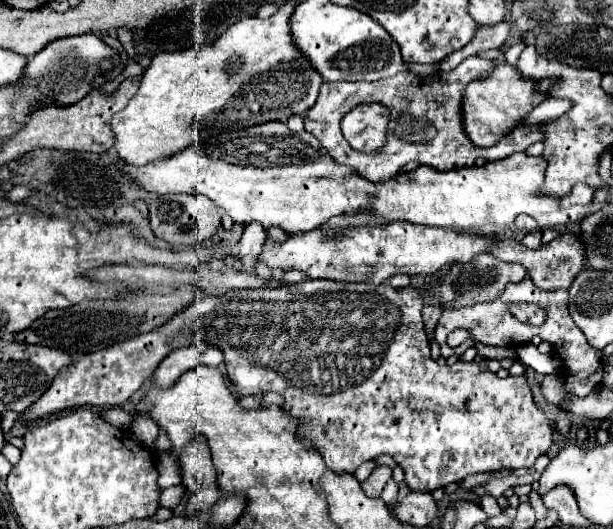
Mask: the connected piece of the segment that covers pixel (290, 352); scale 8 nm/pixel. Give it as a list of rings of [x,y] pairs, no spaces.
[[[304,280],[286,288],[278,288],[278,290],[232,290],[224,296],[202,296],[198,298],[194,304],[190,304],[190,308],[186,308],[184,316],[174,316],[174,320],[170,320],[170,324],[158,328],[158,332],[148,332],[146,336],[136,336],[134,340],[126,340],[122,344],[114,344],[110,348],[92,352],[92,354],[84,354],[78,360],[74,360],[72,364],[68,364],[66,368],[62,368],[56,378],[52,380],[50,388],[38,398],[38,402],[34,402],[26,412],[22,412],[18,416],[16,422],[24,422],[30,424],[32,420],[44,418],[48,414],[56,414],[68,408],[80,408],[80,406],[102,406],[102,408],[112,408],[118,406],[122,402],[126,402],[142,384],[146,378],[152,376],[154,368],[158,362],[162,362],[174,348],[180,348],[184,344],[198,344],[198,342],[208,342],[208,344],[216,344],[218,348],[222,348],[224,352],[224,362],[228,366],[228,378],[230,382],[236,386],[236,392],[240,396],[250,396],[250,394],[264,394],[264,392],[278,392],[284,396],[284,410],[290,416],[298,416],[302,420],[302,426],[298,430],[298,436],[302,438],[302,442],[306,446],[312,446],[316,450],[322,452],[324,462],[328,464],[330,470],[338,470],[338,472],[354,472],[362,462],[374,460],[382,454],[388,454],[396,460],[396,464],[404,470],[406,474],[406,484],[412,490],[420,490],[420,492],[432,492],[436,488],[444,488],[452,482],[460,482],[470,474],[478,474],[478,472],[496,472],[496,470],[518,470],[518,468],[532,468],[536,458],[540,454],[548,454],[550,446],[554,442],[554,422],[542,412],[538,410],[538,406],[534,404],[532,398],[532,390],[528,386],[528,380],[524,376],[508,376],[508,378],[498,378],[494,372],[486,370],[482,372],[480,366],[476,362],[456,362],[452,366],[440,366],[432,354],[430,354],[430,342],[426,338],[424,332],[424,324],[422,324],[422,296],[418,294],[416,288],[392,288],[390,284],[344,284],[344,282],[334,282],[334,280]]]

